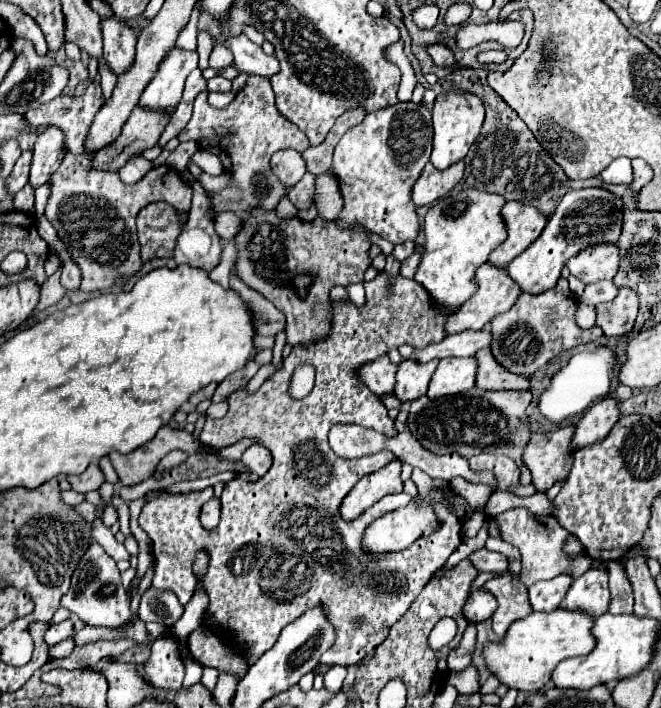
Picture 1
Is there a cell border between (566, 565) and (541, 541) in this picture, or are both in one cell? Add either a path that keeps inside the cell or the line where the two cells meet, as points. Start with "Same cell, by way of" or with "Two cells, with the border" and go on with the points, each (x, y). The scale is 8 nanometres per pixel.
Same cell, by way of (555, 550)

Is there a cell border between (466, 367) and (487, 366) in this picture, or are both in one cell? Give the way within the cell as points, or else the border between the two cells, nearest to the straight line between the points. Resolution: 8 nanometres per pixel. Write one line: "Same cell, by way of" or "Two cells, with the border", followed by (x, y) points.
Two cells, with the border (474, 357), (478, 363), (475, 387)

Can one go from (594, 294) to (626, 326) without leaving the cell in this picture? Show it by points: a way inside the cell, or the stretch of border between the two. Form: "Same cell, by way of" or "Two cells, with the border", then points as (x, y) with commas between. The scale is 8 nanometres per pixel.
Two cells, with the border (595, 307), (598, 304), (607, 301), (610, 302), (610, 300), (613, 300), (618, 295), (619, 289)

